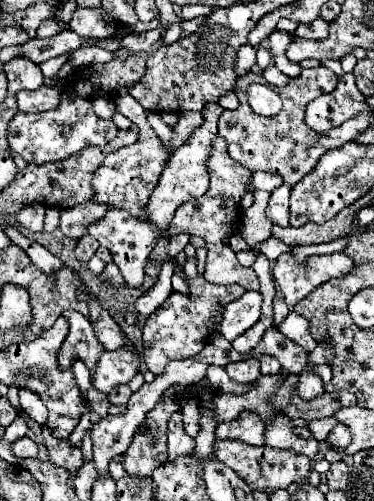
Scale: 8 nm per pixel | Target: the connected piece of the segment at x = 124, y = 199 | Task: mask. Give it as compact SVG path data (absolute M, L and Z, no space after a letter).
M124 92L122 96L118 96L116 110L126 118L130 118L140 128L140 132L138 132L138 140L132 146L118 148L116 152L106 156L102 168L98 168L98 172L94 174L94 200L100 200L114 208L126 208L136 216L146 206L146 200L154 190L154 184L158 184L158 176L166 166L170 152L160 144L156 132L150 128L146 110L130 94Z

